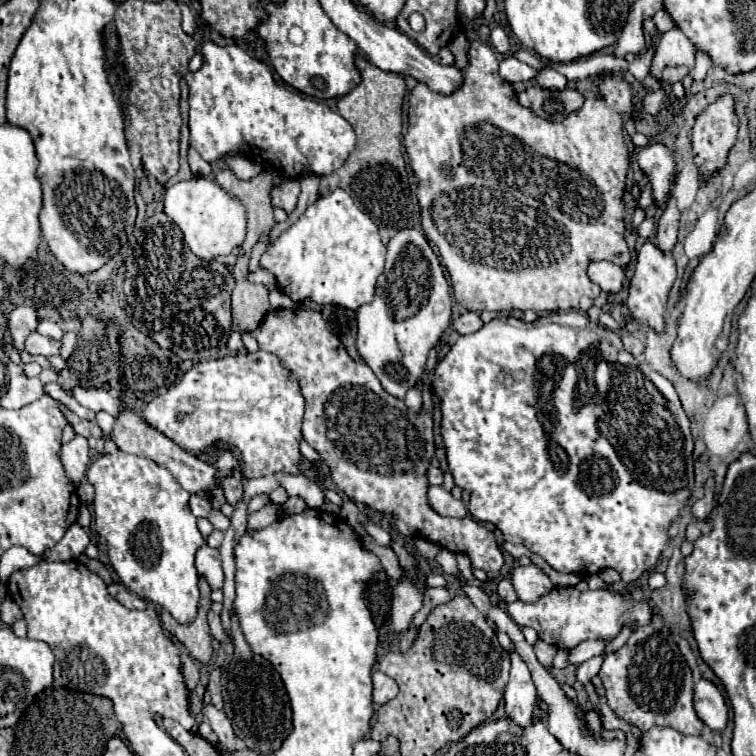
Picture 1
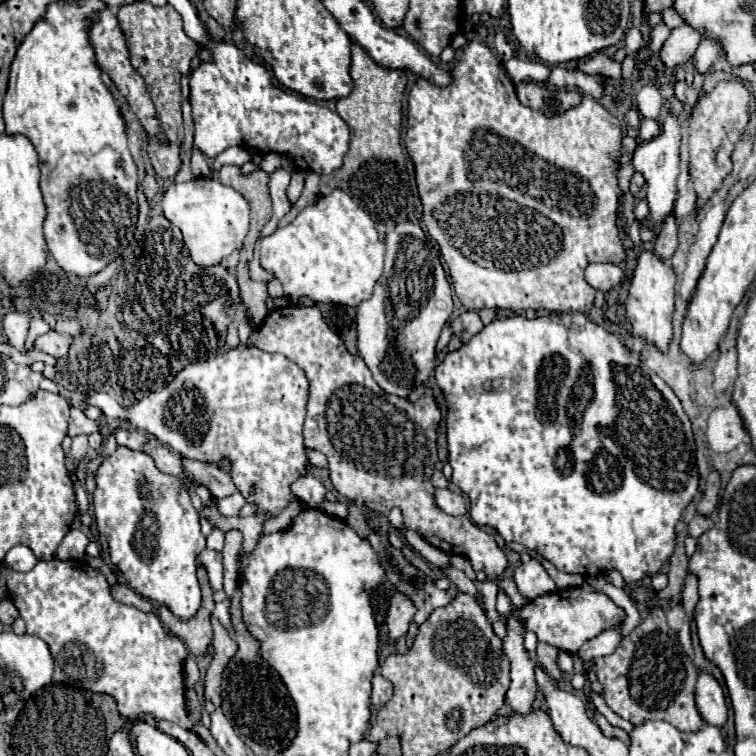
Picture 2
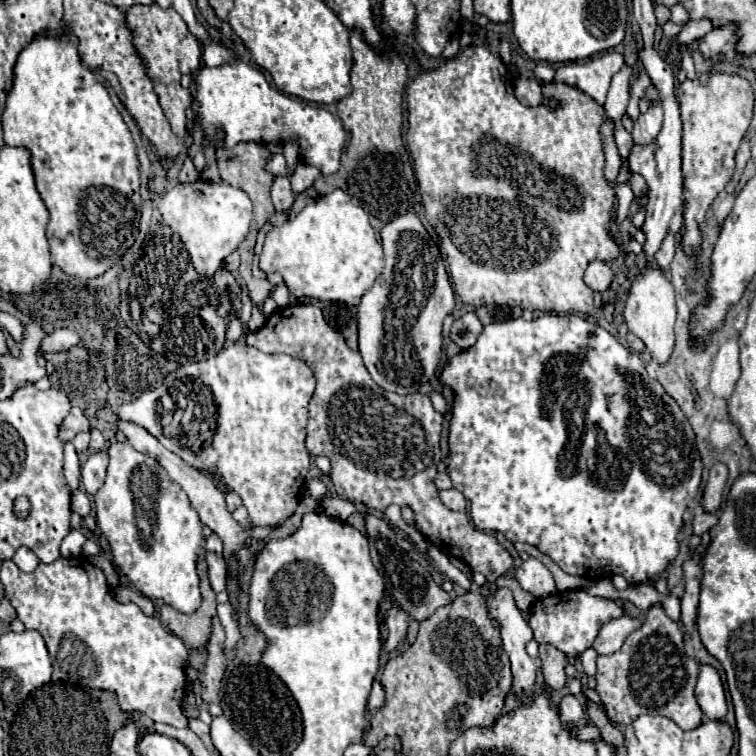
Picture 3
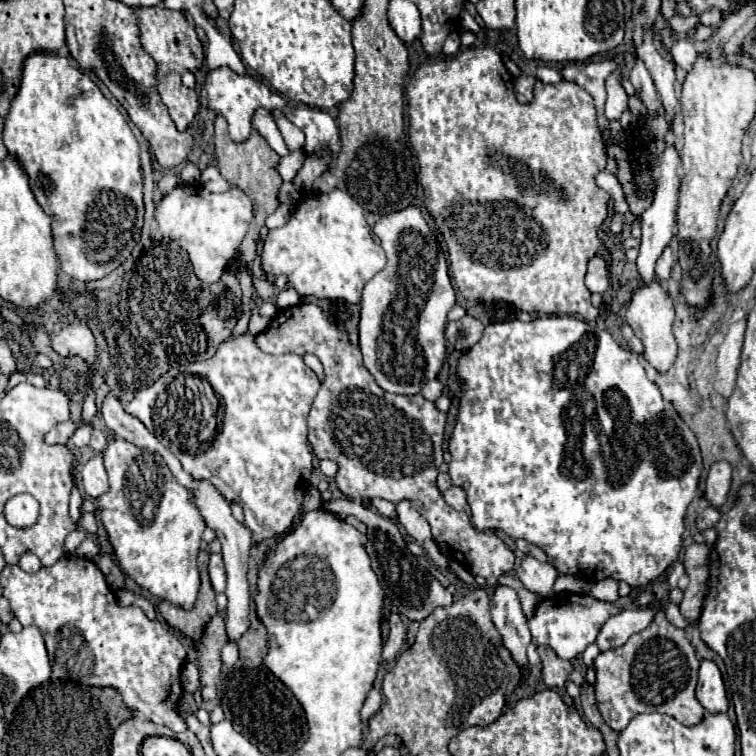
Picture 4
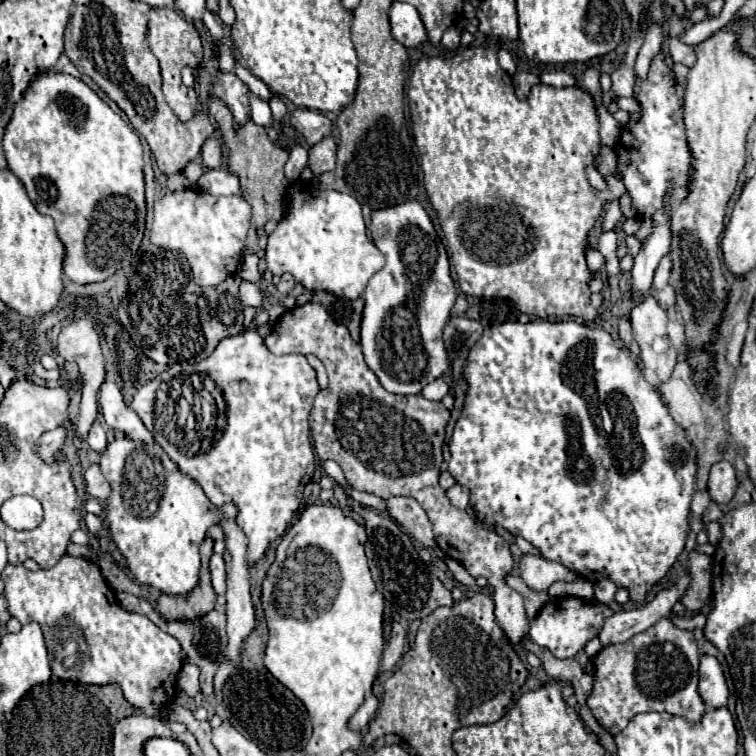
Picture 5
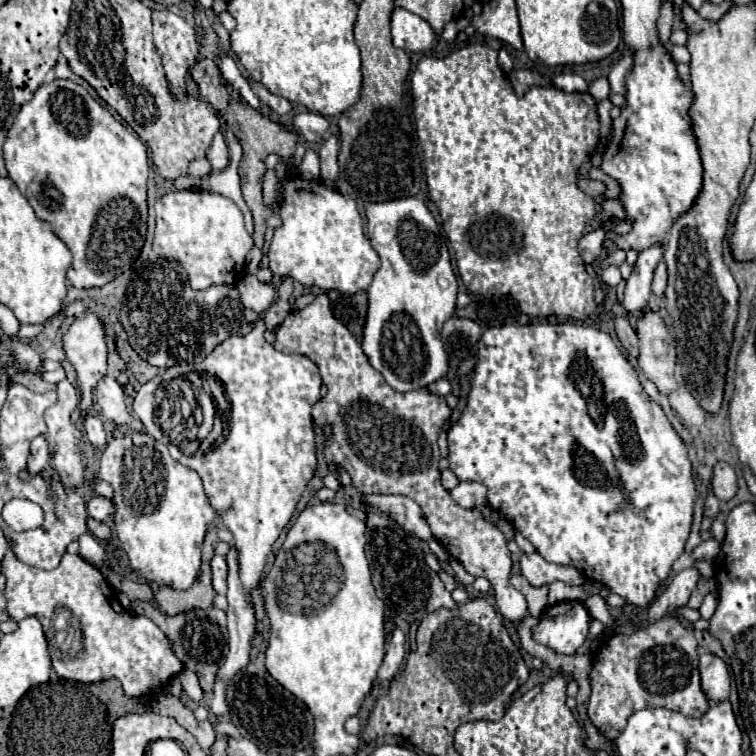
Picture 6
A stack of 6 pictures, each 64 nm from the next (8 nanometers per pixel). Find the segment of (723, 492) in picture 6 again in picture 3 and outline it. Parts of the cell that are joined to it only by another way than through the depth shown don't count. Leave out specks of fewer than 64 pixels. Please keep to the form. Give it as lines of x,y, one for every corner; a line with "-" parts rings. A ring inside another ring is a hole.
720,462
714,464
710,468
710,478
706,482
704,498
702,498
702,504
704,504
706,512
718,512
718,508
722,504
722,492
726,488
726,480
728,480
726,464
720,464

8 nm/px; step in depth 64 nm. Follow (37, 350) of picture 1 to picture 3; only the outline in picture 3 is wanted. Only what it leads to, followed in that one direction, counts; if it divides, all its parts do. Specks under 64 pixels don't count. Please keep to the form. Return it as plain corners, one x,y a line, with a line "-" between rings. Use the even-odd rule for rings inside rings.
62,328
62,330
54,330
52,334
48,334
42,340
42,350
46,352
68,352
70,348
84,344
82,336
76,330
70,328

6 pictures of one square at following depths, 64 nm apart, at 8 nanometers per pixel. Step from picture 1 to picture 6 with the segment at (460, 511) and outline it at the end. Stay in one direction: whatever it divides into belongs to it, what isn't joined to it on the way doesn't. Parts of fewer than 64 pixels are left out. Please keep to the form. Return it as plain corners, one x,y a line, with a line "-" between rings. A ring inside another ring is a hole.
460,482
450,494
462,508
488,506
488,488
480,482

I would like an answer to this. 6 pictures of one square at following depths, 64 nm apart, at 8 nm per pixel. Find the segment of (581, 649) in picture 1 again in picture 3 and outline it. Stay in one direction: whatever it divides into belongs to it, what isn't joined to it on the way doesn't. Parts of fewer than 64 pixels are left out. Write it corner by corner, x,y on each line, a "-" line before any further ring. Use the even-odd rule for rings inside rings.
624,614
620,618
614,618
610,622
606,622
602,628
600,628
600,634
596,636
592,648
598,652
598,654
612,654
616,650
622,648
626,636
634,630
638,630
640,626
644,624
644,618
638,618
638,616
630,616
630,614

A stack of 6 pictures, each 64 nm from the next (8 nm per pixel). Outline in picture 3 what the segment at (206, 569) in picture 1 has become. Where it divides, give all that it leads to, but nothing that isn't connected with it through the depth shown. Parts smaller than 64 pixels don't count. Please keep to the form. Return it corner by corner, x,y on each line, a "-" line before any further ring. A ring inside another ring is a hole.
206,552
206,562
208,562
208,576
214,592
224,592
226,590
226,564
222,554

